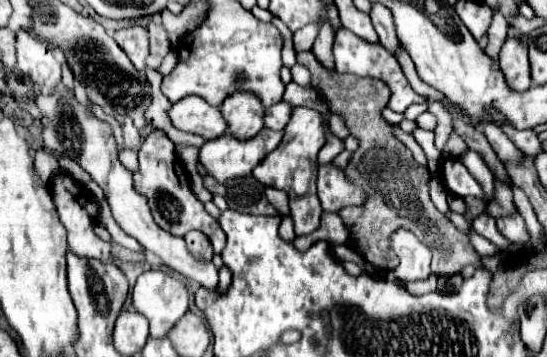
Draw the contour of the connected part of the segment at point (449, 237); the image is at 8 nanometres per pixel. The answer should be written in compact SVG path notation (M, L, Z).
M300 52L298 64L310 70L312 88L324 98L332 114L344 118L346 128L360 142L344 172L352 184L360 186L366 192L366 202L360 206L344 206L338 212L348 228L350 248L358 252L368 264L380 270L392 270L394 266L398 266L398 258L388 248L388 232L394 232L396 228L408 228L424 238L424 242L432 248L434 274L452 276L460 272L466 264L478 266L480 256L470 246L468 236L454 228L454 224L432 204L426 190L430 172L414 162L410 150L394 136L392 126L380 116L380 110L390 100L390 88L386 88L376 78L362 78L354 74L326 70L312 52Z

